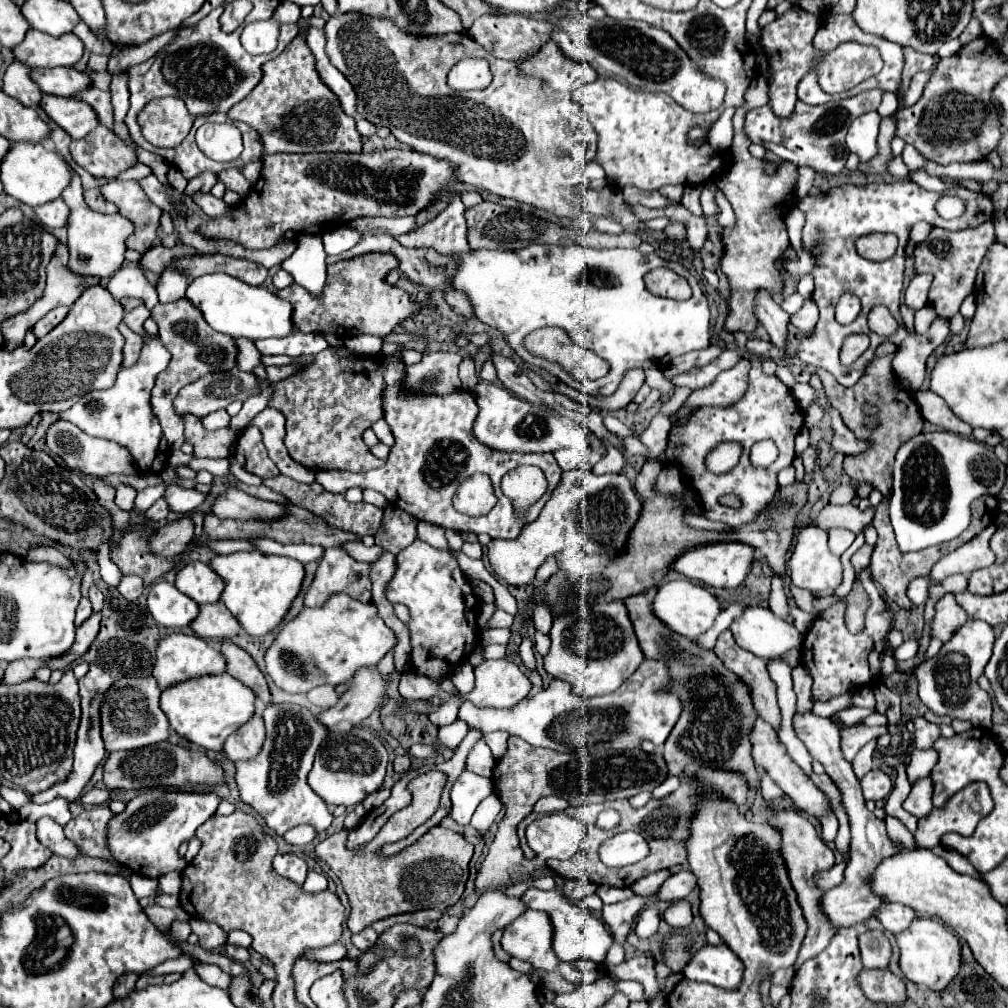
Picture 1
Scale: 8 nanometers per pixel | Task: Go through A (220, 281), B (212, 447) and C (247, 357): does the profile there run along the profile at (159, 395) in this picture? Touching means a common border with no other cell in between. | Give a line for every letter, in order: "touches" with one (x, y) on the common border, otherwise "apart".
A: touches (206, 320)
B: touches (183, 427)
C: touches (237, 352)

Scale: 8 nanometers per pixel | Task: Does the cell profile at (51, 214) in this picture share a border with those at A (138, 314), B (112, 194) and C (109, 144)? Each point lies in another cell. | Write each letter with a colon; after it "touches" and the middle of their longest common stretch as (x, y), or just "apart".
A: apart
B: apart
C: apart

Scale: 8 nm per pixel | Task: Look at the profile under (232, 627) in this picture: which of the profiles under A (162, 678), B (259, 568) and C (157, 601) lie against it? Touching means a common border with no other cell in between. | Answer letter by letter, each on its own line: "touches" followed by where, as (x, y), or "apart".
A: touches (202, 637)
B: touches (233, 614)
C: touches (196, 617)

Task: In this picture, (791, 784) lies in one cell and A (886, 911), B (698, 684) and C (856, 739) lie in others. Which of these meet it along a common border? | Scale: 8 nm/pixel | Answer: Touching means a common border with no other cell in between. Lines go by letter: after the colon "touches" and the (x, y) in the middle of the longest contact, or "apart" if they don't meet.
A: apart
B: touches (751, 743)
C: apart

